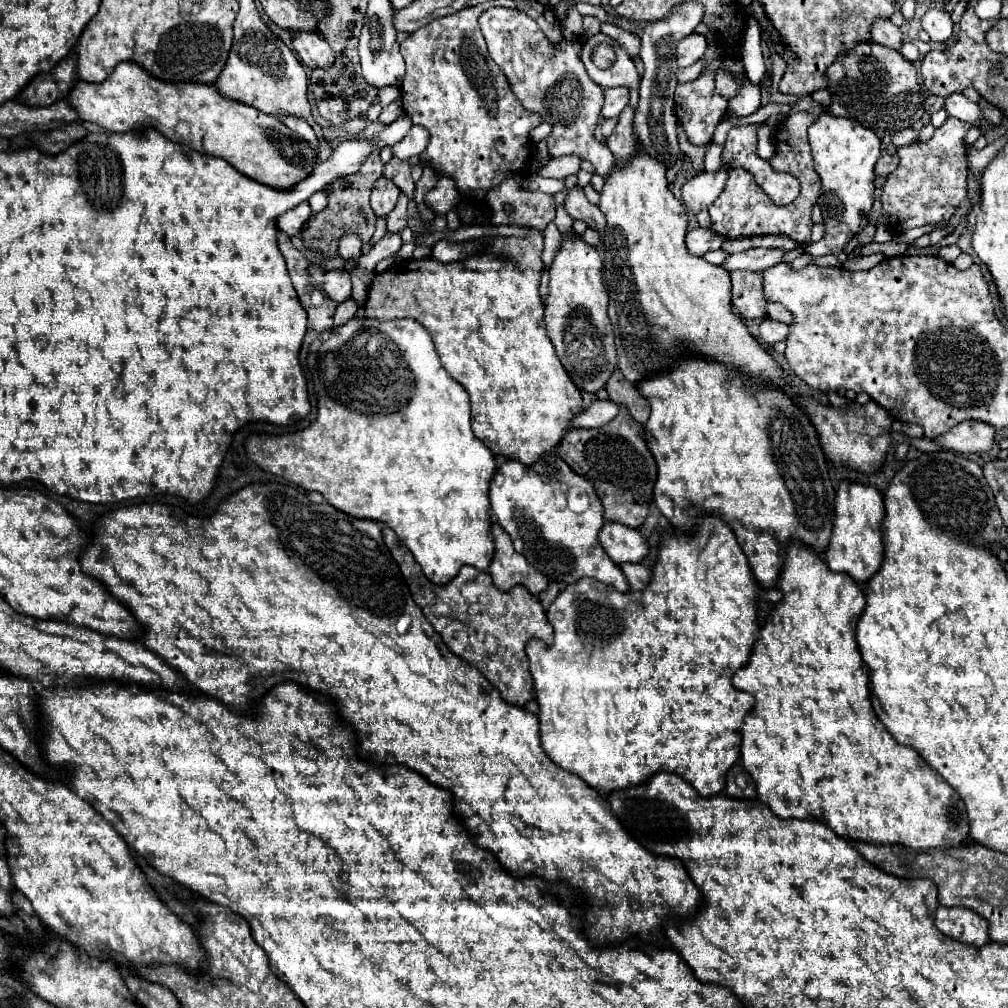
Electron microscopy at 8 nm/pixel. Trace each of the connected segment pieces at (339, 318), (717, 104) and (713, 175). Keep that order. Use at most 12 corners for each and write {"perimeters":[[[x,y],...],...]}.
{"perimeters":[[[354,298],[338,304],[334,326],[350,320],[358,310]],[[714,72],[676,88],[676,116],[694,146],[712,138],[728,100]],[[728,168],[702,172],[682,186],[682,204],[698,214],[724,190]]]}

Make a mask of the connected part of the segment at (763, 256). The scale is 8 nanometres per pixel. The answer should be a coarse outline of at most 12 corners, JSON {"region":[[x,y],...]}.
{"region":[[752,248],[726,258],[722,268],[762,272],[786,256],[784,248]]}

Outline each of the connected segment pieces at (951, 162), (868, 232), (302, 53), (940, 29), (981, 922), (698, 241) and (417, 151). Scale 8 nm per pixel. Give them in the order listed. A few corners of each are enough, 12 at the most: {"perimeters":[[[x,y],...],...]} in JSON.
{"perimeters":[[[950,116],[898,148],[882,186],[894,230],[950,220],[966,198],[964,136]],[[868,224],[856,238],[848,242],[850,252],[872,242],[876,232],[874,224]],[[316,32],[292,34],[292,48],[308,68],[328,68],[332,48]],[[934,8],[922,16],[932,42],[952,36],[952,18]],[[938,906],[936,928],[964,944],[990,942],[988,920],[968,908]],[[708,228],[686,234],[692,256],[722,248],[724,238]],[[412,126],[392,148],[400,160],[420,156],[428,146],[428,130]]]}

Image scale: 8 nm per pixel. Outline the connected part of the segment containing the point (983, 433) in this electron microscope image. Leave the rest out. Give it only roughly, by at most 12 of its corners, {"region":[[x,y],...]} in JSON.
{"region":[[968,420],[936,438],[960,454],[984,454],[994,428]]}

